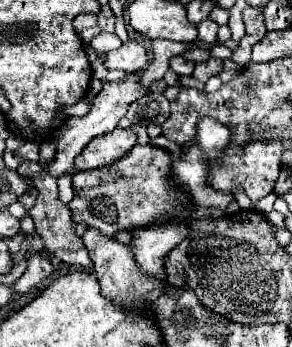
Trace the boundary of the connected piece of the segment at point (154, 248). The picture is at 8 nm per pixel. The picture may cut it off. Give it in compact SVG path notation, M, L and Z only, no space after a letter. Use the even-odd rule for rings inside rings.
M165 222L165 224L155 224L151 228L137 228L133 232L133 254L137 264L147 272L149 276L155 276L157 280L165 280L163 272L163 260L165 256L179 244L187 232L183 224L177 222Z

